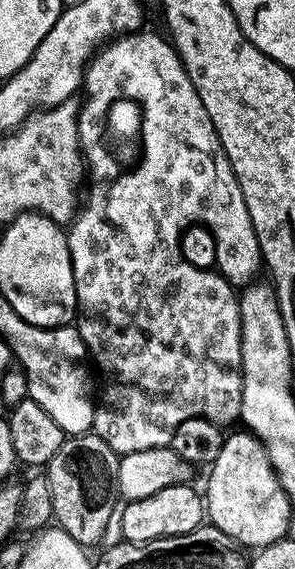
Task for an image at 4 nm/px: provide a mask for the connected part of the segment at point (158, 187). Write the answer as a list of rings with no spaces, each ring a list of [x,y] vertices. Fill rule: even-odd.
[[[138,31],[136,33],[127,33],[123,37],[118,37],[106,44],[104,47],[97,50],[93,54],[91,60],[85,66],[83,74],[83,94],[85,93],[85,105],[83,101],[83,108],[77,114],[77,135],[79,138],[79,145],[86,154],[97,153],[97,161],[101,164],[101,168],[97,171],[97,185],[98,189],[93,189],[89,193],[89,202],[82,204],[77,210],[76,217],[73,218],[71,224],[67,229],[67,236],[69,239],[69,254],[71,255],[71,263],[73,264],[73,274],[75,275],[75,291],[77,292],[77,318],[75,327],[79,331],[79,335],[83,339],[88,356],[91,358],[92,364],[101,372],[101,377],[105,382],[101,385],[101,401],[96,402],[93,410],[93,428],[92,432],[98,433],[103,439],[103,443],[107,443],[107,447],[111,447],[118,453],[124,455],[126,453],[134,453],[135,451],[147,451],[148,449],[164,449],[169,446],[171,439],[175,435],[175,427],[179,427],[179,423],[187,423],[187,419],[195,419],[202,417],[208,421],[213,421],[222,427],[228,427],[232,421],[236,422],[241,415],[241,306],[239,304],[238,294],[233,293],[233,289],[227,282],[221,281],[214,289],[201,289],[201,277],[203,277],[202,270],[191,267],[191,263],[187,263],[187,259],[181,257],[181,231],[190,225],[205,225],[215,235],[215,243],[217,244],[217,264],[216,268],[221,269],[221,273],[230,281],[231,284],[237,285],[236,287],[244,287],[254,280],[253,277],[257,272],[262,272],[263,262],[261,259],[261,252],[259,251],[259,239],[255,239],[255,227],[251,227],[251,215],[247,215],[247,203],[243,203],[243,191],[239,191],[239,183],[235,179],[235,171],[231,171],[231,163],[227,159],[227,155],[223,151],[223,147],[219,143],[219,135],[215,131],[215,127],[211,123],[211,115],[207,115],[207,107],[203,107],[203,99],[199,99],[199,95],[195,91],[195,87],[191,83],[191,79],[187,75],[185,65],[181,62],[181,58],[177,56],[177,50],[173,48],[172,44],[164,36],[160,37],[157,33],[145,33],[146,31]],[[121,93],[129,101],[134,101],[135,104],[141,108],[141,130],[137,133],[137,141],[141,144],[141,154],[137,157],[137,162],[130,167],[126,173],[121,173],[121,165],[117,162],[117,144],[121,141],[121,133],[117,130],[117,109],[113,106],[113,101],[117,101],[121,97]]]

